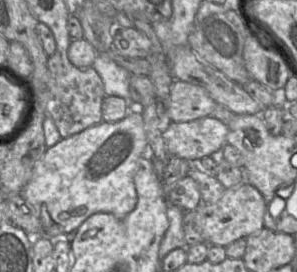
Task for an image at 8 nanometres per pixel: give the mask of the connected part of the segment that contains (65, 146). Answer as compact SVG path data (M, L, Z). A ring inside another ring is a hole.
M132 108L125 118L117 122L101 122L97 125L91 126L80 133L74 134L68 138L61 139L54 146L47 148L41 159L37 162L32 177L20 192L21 196L27 201L33 208L33 214L38 221L38 236L32 237L44 237L51 238L60 234L74 233L80 225L91 215L95 213L110 213L115 217L122 219L132 212L138 202L137 192L134 184L134 175L137 169L138 160L148 153L147 136L144 128L143 117L141 111Z

